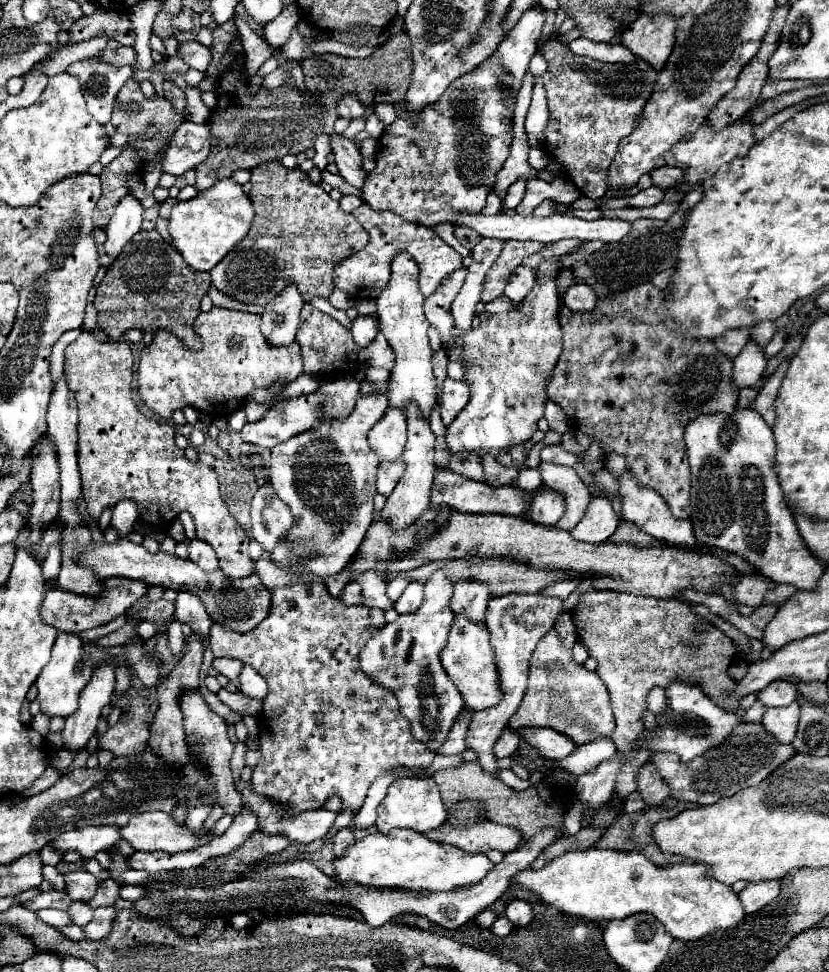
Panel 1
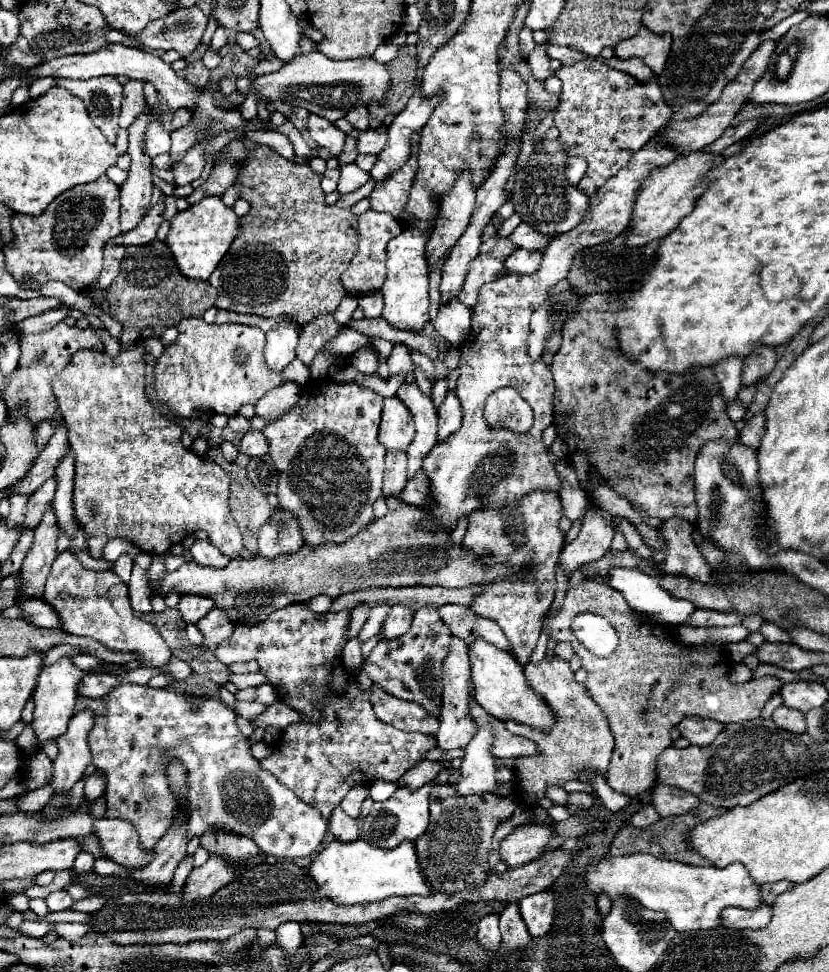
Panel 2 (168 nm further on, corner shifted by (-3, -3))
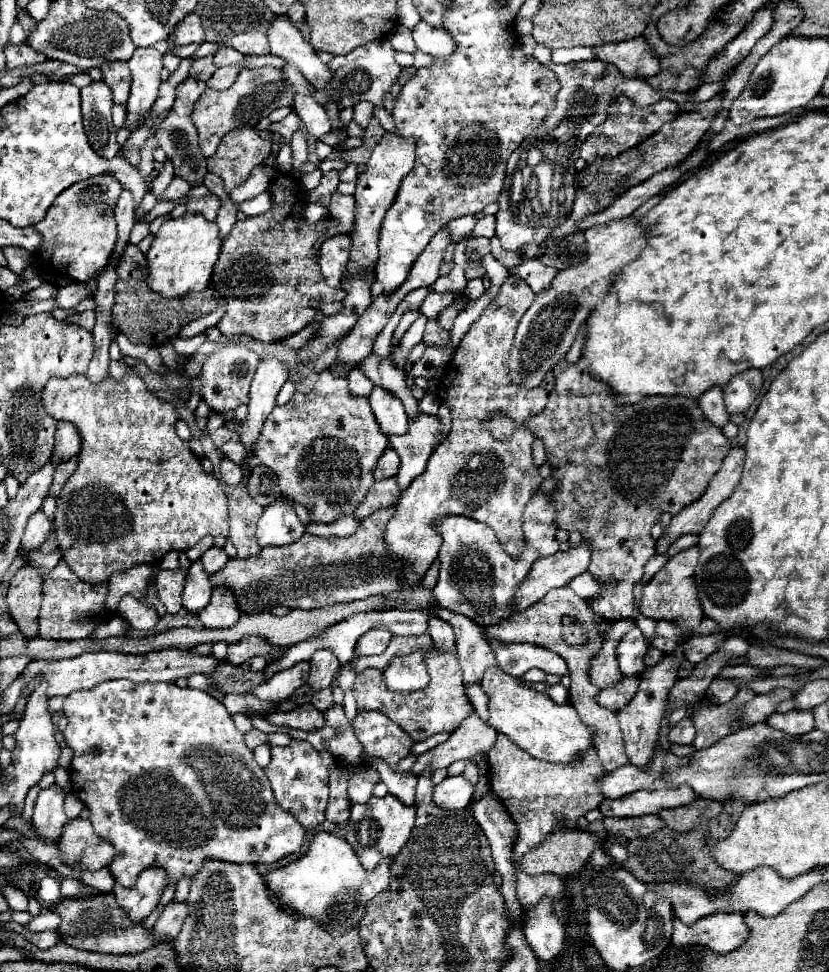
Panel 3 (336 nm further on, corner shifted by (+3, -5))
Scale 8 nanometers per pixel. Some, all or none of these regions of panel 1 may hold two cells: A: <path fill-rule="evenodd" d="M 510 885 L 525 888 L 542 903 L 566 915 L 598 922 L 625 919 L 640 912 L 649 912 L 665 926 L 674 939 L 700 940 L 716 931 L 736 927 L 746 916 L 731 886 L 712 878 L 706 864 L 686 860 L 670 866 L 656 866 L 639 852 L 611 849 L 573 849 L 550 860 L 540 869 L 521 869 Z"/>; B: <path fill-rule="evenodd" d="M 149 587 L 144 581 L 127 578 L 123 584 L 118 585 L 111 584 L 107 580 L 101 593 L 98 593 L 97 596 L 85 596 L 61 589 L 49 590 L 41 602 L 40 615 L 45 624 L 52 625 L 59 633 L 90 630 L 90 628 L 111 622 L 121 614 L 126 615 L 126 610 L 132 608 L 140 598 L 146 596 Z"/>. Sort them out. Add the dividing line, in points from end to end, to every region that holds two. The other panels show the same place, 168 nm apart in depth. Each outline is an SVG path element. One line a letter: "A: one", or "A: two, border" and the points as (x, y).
A: one
B: one

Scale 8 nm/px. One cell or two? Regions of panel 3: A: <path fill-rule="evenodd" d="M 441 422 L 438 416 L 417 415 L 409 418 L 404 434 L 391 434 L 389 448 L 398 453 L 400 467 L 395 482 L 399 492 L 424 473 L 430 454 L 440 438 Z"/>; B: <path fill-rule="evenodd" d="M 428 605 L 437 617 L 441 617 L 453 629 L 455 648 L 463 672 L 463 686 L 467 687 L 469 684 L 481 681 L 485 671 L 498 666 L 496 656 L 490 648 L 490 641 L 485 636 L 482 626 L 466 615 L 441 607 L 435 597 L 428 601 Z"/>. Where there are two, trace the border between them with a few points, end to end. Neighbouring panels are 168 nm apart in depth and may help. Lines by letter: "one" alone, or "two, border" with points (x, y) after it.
A: one
B: one

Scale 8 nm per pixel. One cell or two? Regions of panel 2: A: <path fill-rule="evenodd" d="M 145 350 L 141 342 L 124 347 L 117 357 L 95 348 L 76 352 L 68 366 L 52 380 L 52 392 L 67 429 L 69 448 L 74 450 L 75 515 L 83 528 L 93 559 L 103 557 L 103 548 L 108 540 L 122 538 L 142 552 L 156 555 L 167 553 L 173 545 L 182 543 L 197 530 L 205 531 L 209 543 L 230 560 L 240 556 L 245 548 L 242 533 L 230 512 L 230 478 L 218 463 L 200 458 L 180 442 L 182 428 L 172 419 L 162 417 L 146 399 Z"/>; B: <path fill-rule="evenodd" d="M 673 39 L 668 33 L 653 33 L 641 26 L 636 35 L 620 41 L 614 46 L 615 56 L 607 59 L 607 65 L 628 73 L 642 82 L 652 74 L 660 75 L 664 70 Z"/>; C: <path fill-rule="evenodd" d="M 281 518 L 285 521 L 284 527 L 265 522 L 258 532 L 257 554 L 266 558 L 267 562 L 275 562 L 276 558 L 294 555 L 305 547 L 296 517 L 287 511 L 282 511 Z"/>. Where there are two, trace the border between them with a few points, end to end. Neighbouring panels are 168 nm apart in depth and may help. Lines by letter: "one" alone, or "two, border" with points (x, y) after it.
A: one
B: two, border (614, 56), (622, 58), (637, 56), (653, 73)
C: one

